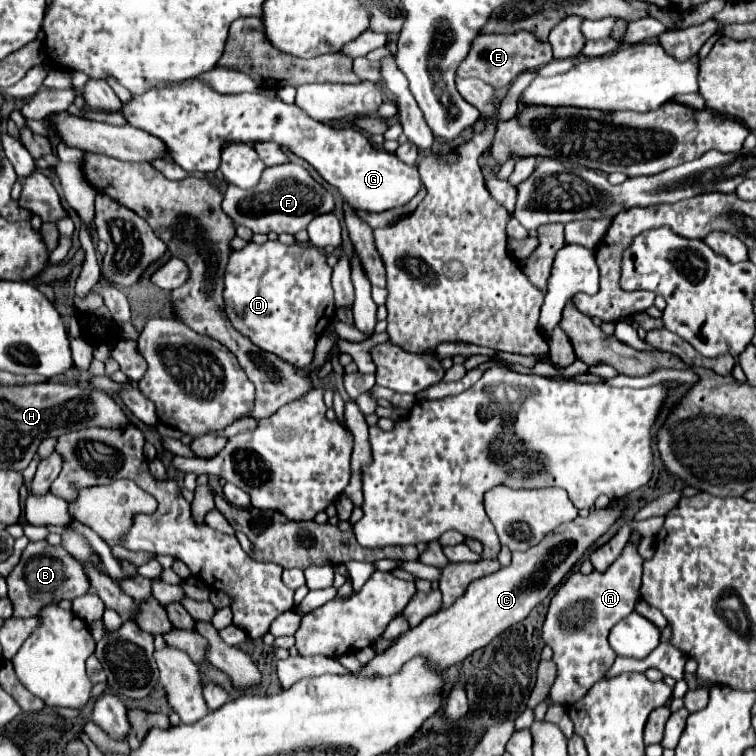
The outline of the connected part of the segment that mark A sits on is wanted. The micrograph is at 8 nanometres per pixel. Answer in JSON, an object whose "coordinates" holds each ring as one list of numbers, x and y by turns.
{"coordinates":[[629,540,623,554,603,574,571,574,551,600,547,620,543,624,543,640,555,652,553,662,557,664,557,678,551,686,551,700,561,706,581,700,593,684,605,678,617,658,607,636,619,620,633,612,635,602,639,600,643,558,637,552,637,544,639,540]]}

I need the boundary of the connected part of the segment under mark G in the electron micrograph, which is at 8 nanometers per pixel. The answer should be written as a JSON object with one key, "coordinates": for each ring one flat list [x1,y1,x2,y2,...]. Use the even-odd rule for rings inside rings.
{"coordinates":[[199,78,177,82,169,88,153,88,153,92,147,92,145,96,133,96,131,102,123,104,121,114,129,120,131,126,141,128,153,136,157,136,175,164,179,164,187,172,215,172,220,165,221,150,231,142,275,142,281,148,291,150,295,156,311,164,317,174,331,184,345,204,349,204,355,210,369,210,369,212,385,212,391,208,399,208,409,204,415,194,421,190,423,182,419,178,419,172,415,166,409,166,401,162,395,154,377,148,371,144,371,140,353,128,331,128,323,122,311,120,299,106,285,104,277,92,273,96,267,96,263,88,257,88,255,92,245,94,219,94,209,84,205,84]]}

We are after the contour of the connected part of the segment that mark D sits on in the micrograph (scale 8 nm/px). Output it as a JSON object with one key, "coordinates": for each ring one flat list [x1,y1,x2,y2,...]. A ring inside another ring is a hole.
{"coordinates":[[247,242,245,248,233,250,229,254,229,264,225,268,225,312,233,328,247,336,255,346,265,352,279,356,281,360,303,368,313,360,313,348,317,338,323,334,321,328,327,328,333,322,333,288,331,288,331,268,323,250,307,244,285,246,281,242,253,244]]}

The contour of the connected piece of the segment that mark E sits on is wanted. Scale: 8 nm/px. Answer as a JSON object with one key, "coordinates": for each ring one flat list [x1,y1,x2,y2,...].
{"coordinates":[[519,30,513,34,481,34,473,42,473,48,465,62,461,62,457,76,459,78,481,78,483,82,491,84,493,88,507,88,511,82,529,70,537,70,553,60,553,52,549,42,541,42,535,38,533,32]]}

